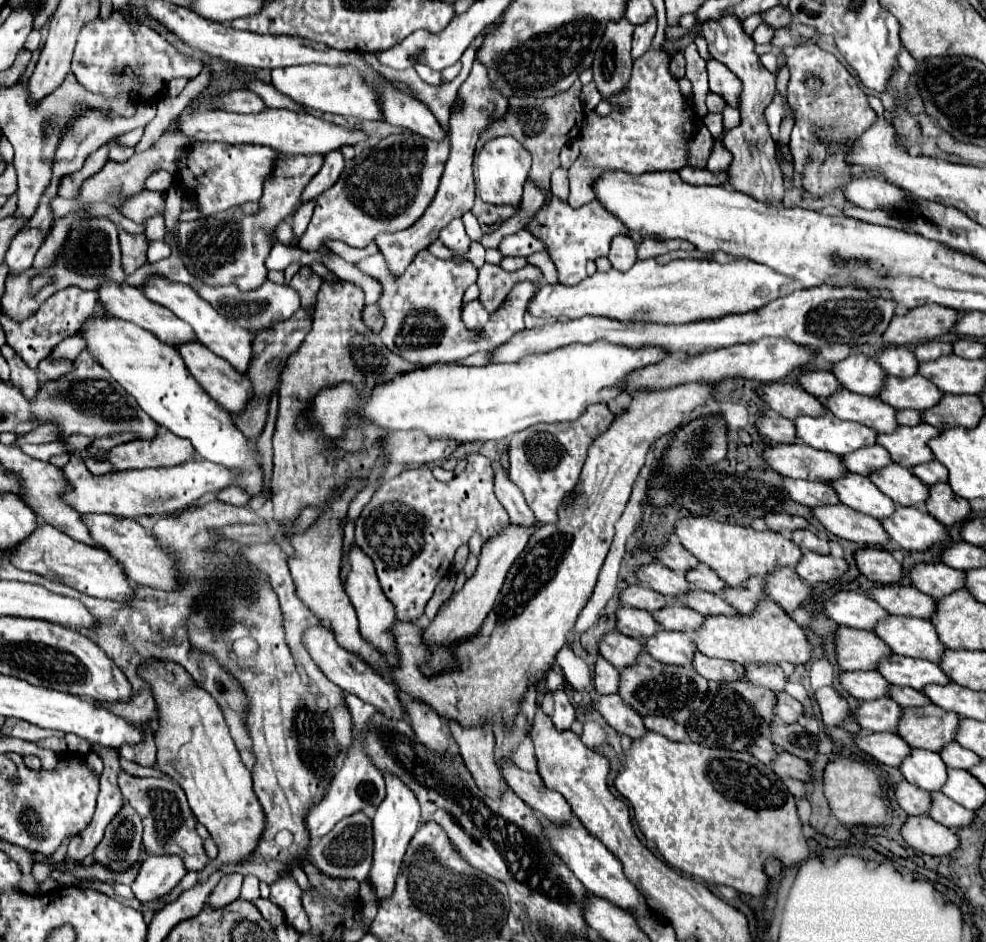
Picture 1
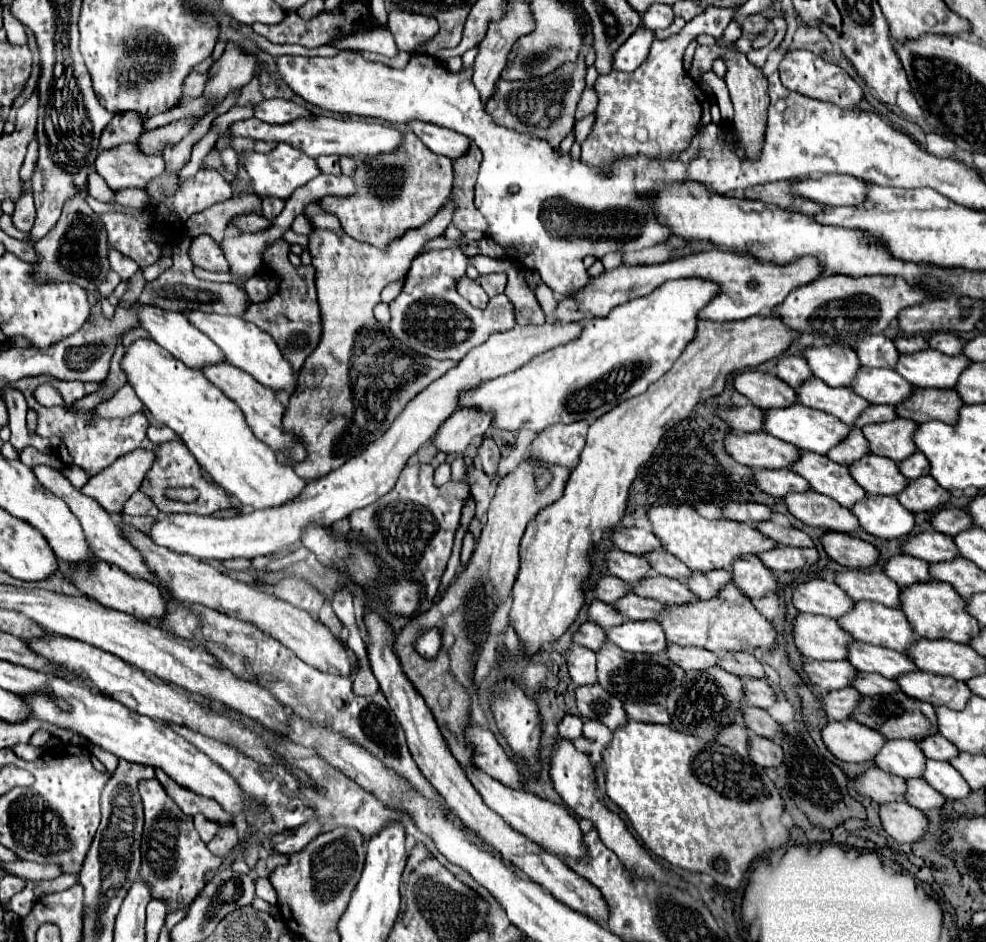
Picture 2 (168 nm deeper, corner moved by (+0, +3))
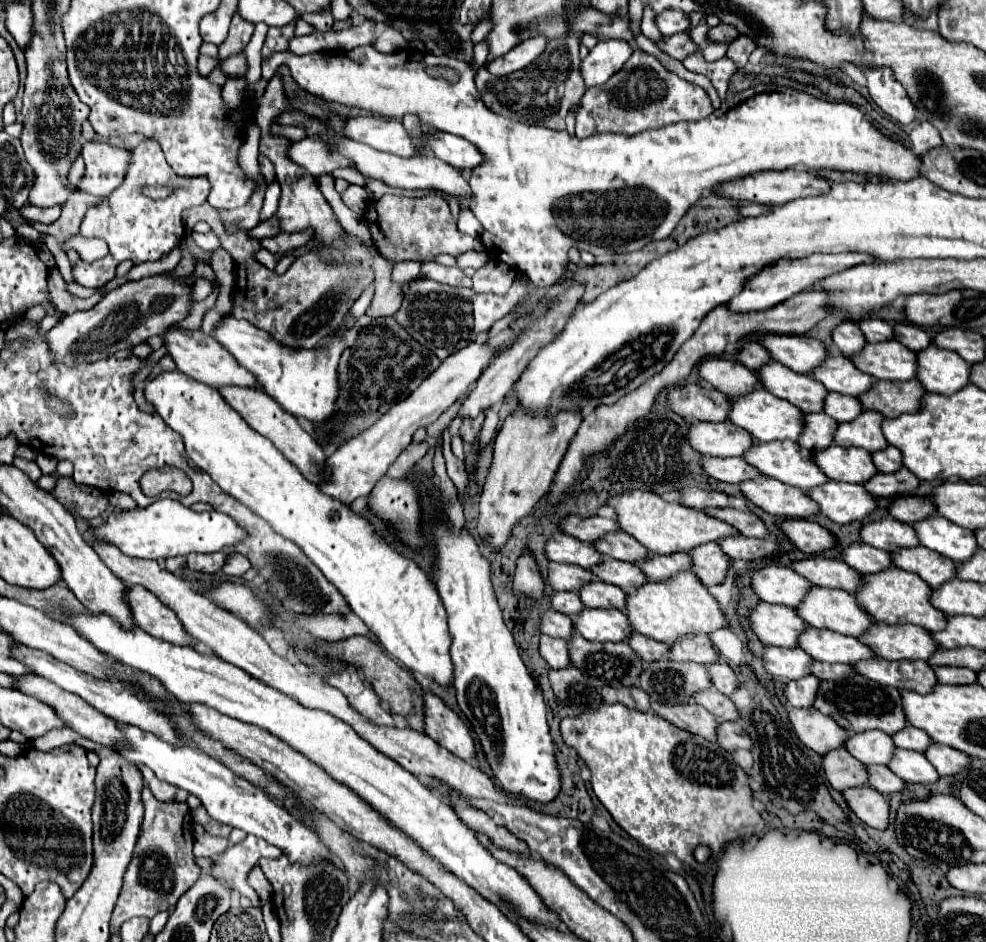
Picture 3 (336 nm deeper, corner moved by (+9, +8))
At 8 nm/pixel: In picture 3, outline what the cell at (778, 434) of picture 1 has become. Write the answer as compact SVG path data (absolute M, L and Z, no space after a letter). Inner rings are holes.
M682 384L668 394L668 404L686 420L724 422L732 410L732 400L718 390L708 390L700 384Z

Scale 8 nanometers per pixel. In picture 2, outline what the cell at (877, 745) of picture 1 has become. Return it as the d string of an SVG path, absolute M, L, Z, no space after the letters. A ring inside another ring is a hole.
M827 721L821 729L821 739L825 747L839 761L873 761L877 751L883 747L885 737L855 721Z

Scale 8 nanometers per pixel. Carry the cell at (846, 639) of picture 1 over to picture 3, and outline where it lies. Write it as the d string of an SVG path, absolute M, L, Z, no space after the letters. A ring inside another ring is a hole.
M760 602L750 616L752 630L768 646L798 648L798 638L810 626L796 614L794 608Z

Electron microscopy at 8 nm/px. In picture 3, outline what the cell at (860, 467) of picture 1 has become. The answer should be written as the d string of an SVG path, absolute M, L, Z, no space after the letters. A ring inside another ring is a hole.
M810 414L806 416L808 426L804 426L804 434L800 436L800 446L804 446L810 452L826 450L834 442L836 434L836 420L828 418L828 414Z

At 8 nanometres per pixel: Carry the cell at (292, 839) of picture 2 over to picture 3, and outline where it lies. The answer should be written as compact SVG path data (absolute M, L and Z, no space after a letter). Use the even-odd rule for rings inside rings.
M248 836L244 842L226 848L224 854L214 858L212 874L226 882L232 890L238 890L242 896L248 896L250 902L260 908L258 894L246 884L248 872L258 864L260 858L280 858L282 850L264 842L264 838Z

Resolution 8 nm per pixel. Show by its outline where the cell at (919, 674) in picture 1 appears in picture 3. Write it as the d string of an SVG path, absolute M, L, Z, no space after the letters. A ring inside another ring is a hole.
M810 628L800 636L800 648L808 652L814 660L820 662L840 662L840 664L858 664L862 660L876 658L870 646L858 638L848 638L844 634Z

